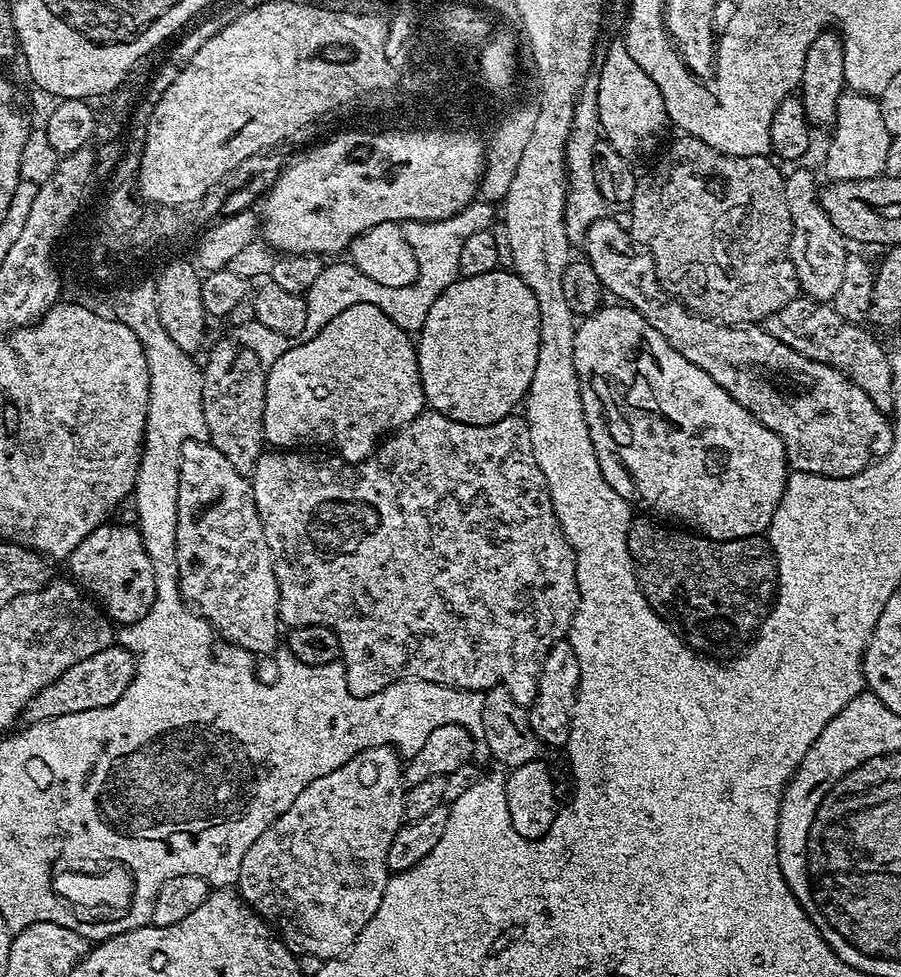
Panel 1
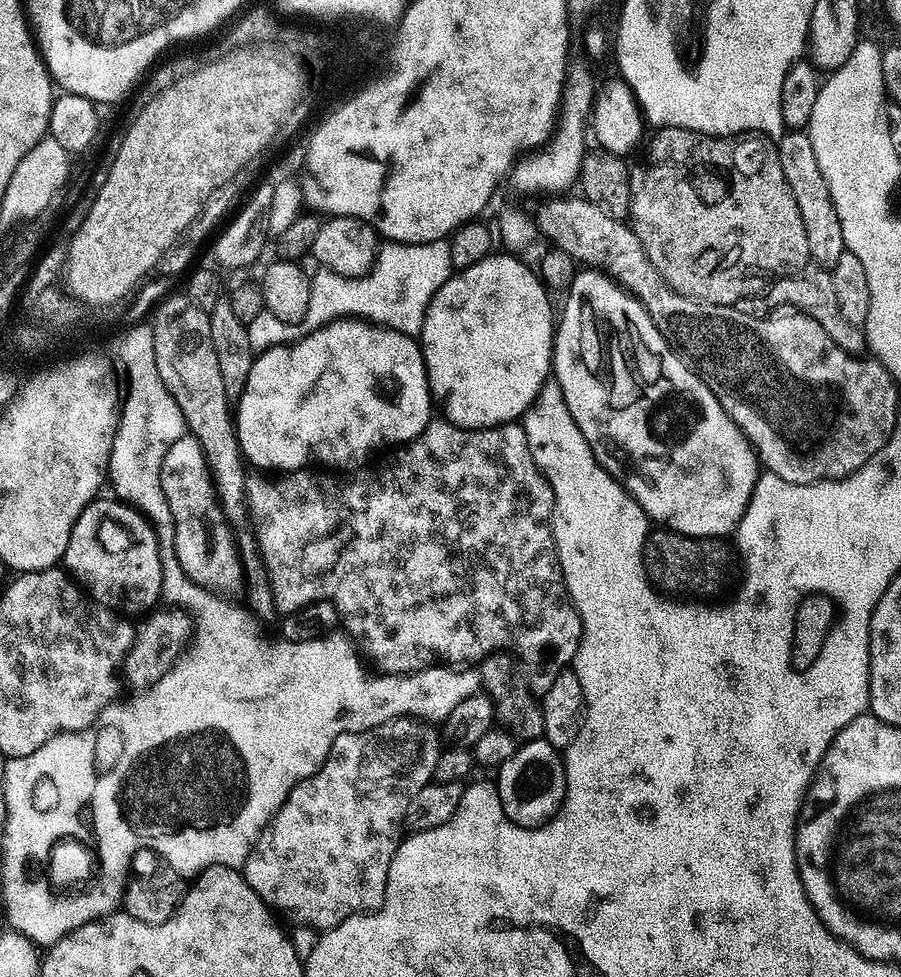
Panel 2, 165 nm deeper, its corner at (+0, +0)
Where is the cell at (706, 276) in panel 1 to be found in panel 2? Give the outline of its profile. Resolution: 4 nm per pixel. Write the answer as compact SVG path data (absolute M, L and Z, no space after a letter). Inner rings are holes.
M661 128L655 134L656 141L648 152L652 164L631 169L628 214L632 232L638 238L638 242L642 242L642 250L646 250L650 262L656 267L660 277L672 287L673 292L677 292L680 296L689 296L691 300L703 300L706 304L734 306L742 298L763 292L767 285L777 280L805 271L804 267L810 264L810 242L806 242L806 226L802 226L802 214L798 214L798 202L794 202L794 194L786 182L786 174L782 174L782 162L778 158L778 150L773 141L759 134L744 134L739 138L705 136L685 128Z

